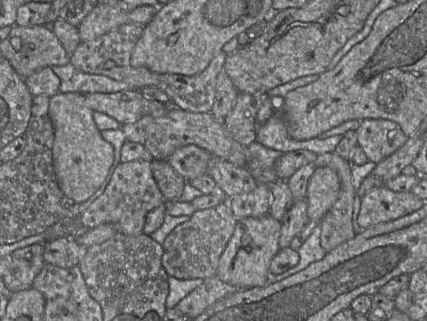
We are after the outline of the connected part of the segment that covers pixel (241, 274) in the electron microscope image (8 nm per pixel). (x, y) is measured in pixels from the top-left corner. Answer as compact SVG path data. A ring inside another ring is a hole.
M270 214L258 218L239 219L233 235L219 260L217 276L225 283L248 289L272 282L270 263L280 250L281 222Z

